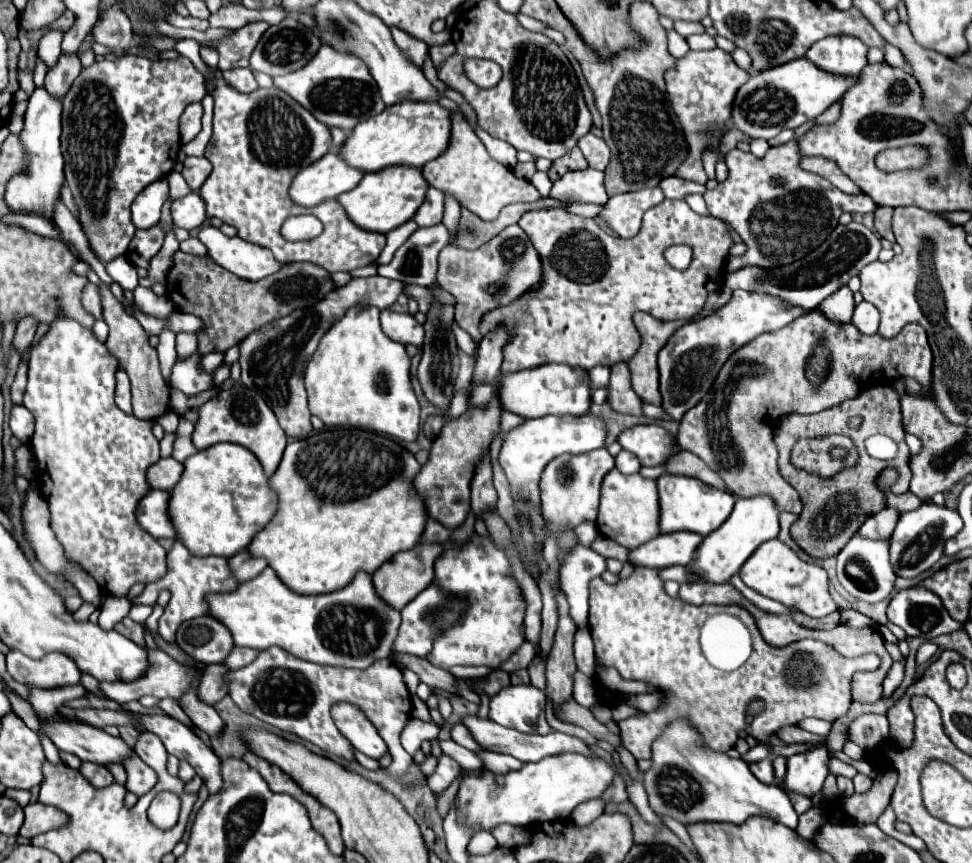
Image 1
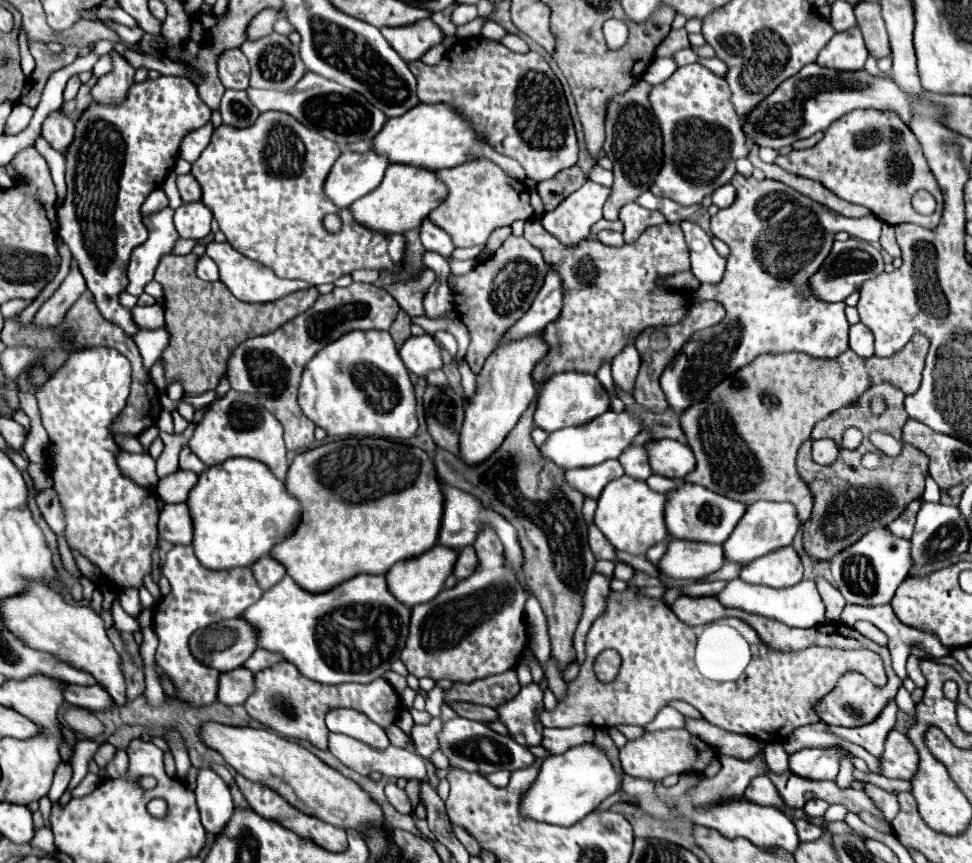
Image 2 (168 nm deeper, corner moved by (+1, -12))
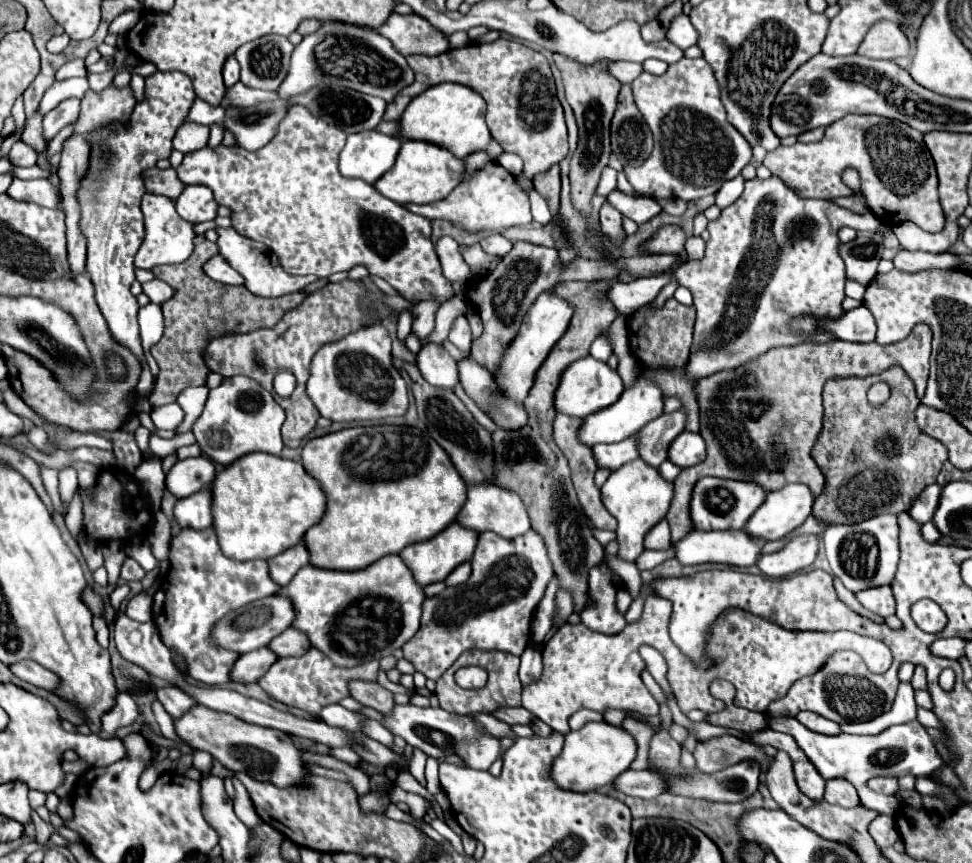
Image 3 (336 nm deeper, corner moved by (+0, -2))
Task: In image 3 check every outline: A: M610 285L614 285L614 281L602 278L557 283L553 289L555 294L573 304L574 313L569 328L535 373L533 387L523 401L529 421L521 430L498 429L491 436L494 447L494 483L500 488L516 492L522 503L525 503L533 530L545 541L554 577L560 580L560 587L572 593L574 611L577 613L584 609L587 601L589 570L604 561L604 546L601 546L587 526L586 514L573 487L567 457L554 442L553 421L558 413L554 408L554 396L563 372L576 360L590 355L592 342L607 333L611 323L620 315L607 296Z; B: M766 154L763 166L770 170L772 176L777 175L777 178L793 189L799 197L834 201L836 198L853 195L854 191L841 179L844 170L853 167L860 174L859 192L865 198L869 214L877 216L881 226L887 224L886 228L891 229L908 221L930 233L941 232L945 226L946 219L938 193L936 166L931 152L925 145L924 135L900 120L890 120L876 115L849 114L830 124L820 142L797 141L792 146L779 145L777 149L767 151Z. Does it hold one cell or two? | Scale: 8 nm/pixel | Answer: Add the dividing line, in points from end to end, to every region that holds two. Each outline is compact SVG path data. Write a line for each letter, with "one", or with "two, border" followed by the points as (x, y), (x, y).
A: one
B: one

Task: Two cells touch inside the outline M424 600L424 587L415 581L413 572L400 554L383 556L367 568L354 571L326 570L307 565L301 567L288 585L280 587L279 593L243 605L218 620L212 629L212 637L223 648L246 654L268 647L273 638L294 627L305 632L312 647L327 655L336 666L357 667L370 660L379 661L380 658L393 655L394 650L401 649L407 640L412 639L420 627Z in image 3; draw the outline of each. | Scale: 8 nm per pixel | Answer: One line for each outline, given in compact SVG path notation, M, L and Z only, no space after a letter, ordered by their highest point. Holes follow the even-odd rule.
M400 554L383 556L362 570L326 570L313 565L301 567L288 585L280 587L279 595L293 601L296 617L292 627L305 632L312 647L327 655L338 667L357 667L370 660L379 661L393 655L394 650L401 649L419 629L422 604L426 600L424 587L415 581L413 572Z
M276 593L243 605L237 611L226 614L221 620L218 620L212 629L212 637L216 644L223 648L238 652L238 654L246 654L259 648L268 647L273 638L292 627L294 617L296 615L293 601L289 597Z

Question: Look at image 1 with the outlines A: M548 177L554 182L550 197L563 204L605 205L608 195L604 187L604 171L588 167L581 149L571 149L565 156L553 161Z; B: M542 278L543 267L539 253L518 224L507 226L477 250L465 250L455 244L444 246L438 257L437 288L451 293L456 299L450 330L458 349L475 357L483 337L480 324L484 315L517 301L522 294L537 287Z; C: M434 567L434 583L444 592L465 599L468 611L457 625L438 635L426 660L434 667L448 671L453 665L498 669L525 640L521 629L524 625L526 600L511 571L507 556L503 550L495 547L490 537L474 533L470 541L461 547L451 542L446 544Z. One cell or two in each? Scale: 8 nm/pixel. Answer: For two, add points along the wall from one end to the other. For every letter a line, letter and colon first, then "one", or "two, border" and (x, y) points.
A: two, border (588, 167), (568, 170), (554, 183)
B: two, border (454, 320), (470, 335), (477, 345)
C: one

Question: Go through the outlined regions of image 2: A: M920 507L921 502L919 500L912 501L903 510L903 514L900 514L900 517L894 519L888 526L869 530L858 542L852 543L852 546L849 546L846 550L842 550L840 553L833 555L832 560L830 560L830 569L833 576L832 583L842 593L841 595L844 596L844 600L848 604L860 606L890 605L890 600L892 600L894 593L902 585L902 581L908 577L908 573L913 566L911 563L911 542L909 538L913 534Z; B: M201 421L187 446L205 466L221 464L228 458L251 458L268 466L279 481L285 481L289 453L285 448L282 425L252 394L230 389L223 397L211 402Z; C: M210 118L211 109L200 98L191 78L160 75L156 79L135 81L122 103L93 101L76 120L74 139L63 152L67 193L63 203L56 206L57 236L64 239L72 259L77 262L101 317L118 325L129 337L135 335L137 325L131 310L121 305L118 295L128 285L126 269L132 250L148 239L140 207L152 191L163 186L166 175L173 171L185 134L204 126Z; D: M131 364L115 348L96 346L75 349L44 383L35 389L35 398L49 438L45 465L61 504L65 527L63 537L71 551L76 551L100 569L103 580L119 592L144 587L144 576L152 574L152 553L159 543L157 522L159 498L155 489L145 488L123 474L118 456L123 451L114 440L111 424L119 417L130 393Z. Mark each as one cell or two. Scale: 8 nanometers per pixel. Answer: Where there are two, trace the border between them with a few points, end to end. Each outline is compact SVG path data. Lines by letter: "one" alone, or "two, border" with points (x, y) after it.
A: two, border (884, 528), (896, 537), (908, 539)
B: one
C: one
D: one

